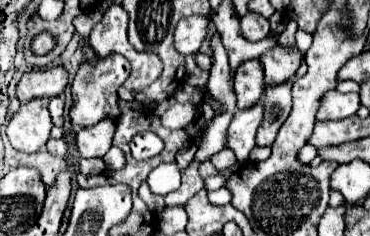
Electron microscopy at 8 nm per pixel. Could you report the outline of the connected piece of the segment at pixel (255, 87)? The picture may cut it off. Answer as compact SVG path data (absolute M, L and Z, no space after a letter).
M251 59L251 61L243 61L239 65L239 69L235 71L233 77L233 87L235 87L235 95L237 95L237 107L239 109L247 109L251 105L255 105L265 89L263 83L263 65L259 59Z

